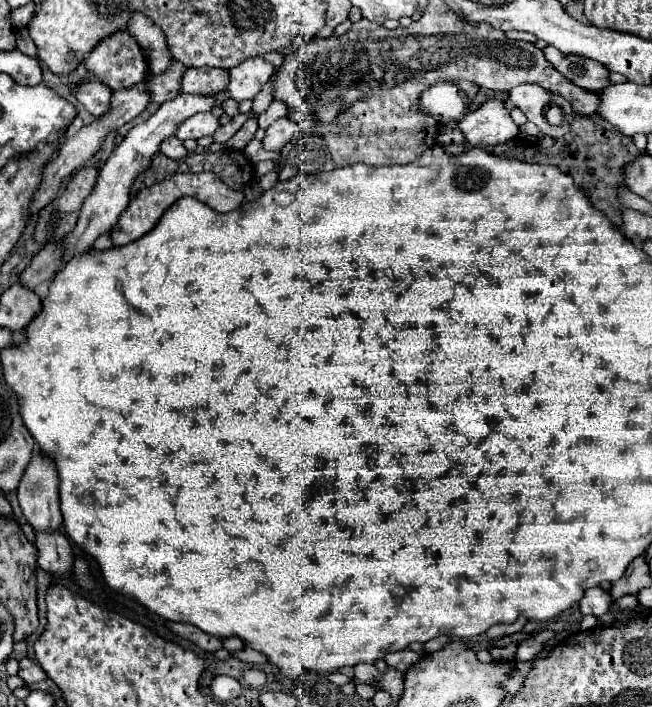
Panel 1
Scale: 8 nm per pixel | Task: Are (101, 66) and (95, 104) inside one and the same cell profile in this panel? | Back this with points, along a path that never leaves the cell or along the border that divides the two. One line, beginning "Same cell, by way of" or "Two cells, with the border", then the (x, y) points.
Two cells, with the border (95, 77), (98, 77), (102, 82), (104, 82), (104, 84), (107, 84), (113, 91)

